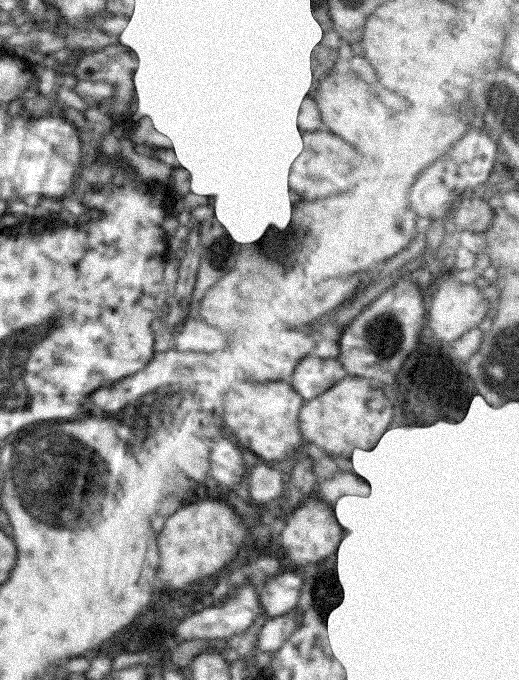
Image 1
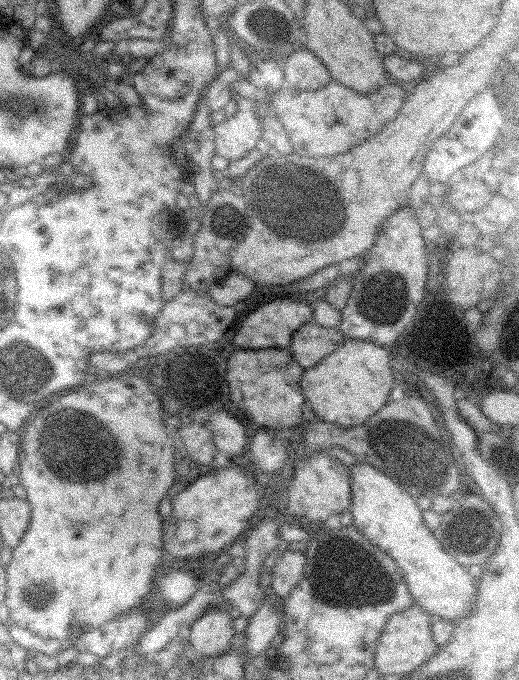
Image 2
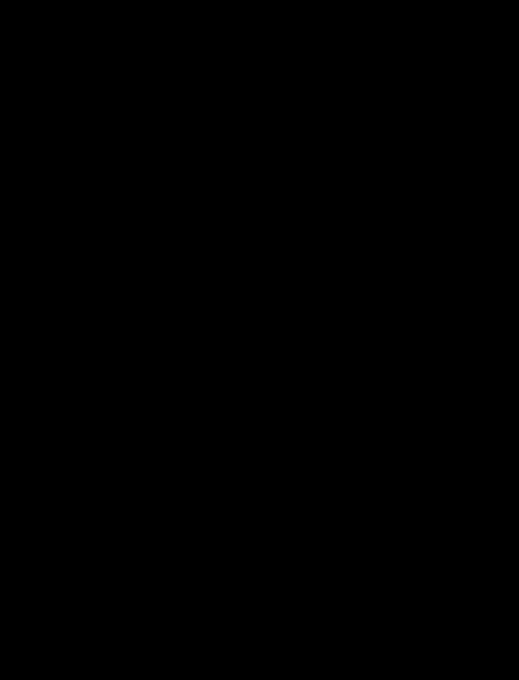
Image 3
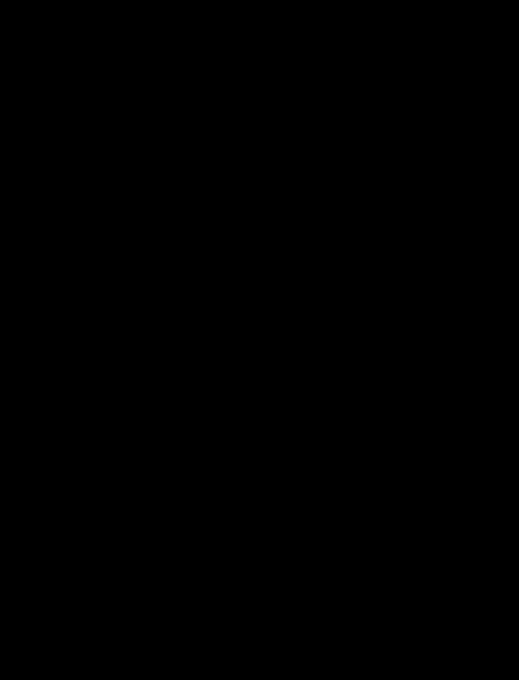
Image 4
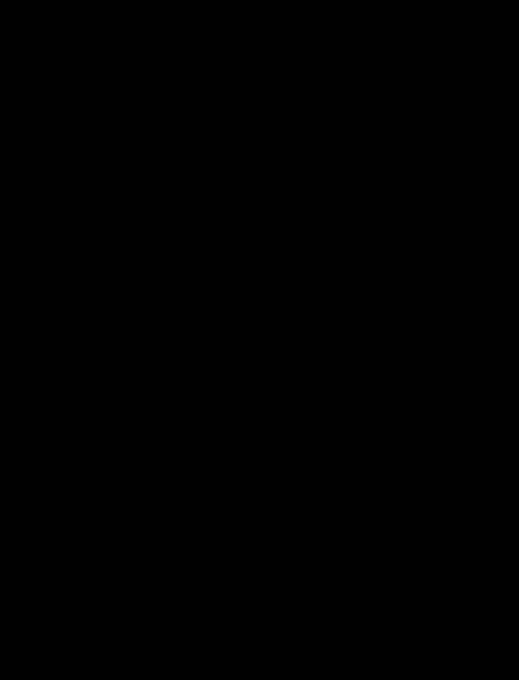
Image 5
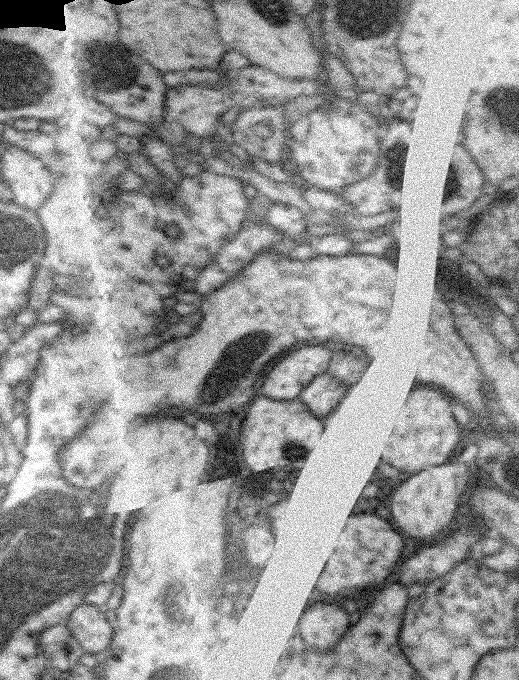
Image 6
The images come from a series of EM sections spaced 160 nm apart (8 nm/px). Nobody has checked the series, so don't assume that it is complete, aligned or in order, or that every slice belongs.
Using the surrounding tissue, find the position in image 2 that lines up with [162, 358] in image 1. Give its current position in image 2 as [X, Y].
[173, 320]

